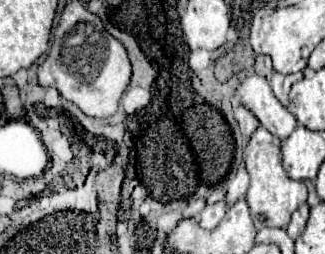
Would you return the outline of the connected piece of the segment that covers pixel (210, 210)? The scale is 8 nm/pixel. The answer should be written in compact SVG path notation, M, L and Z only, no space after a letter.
M219 201L213 205L207 205L201 213L199 213L199 225L203 225L203 229L215 229L219 225L219 221L225 217L229 205L227 201Z

